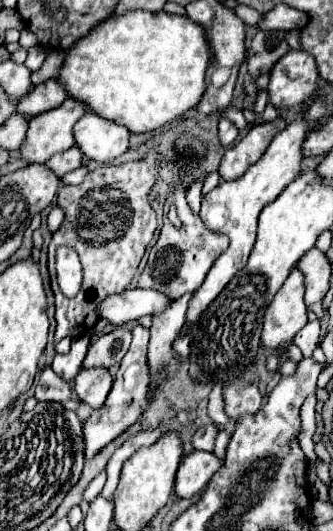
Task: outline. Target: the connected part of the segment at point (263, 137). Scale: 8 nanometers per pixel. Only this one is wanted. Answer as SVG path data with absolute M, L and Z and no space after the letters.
M284 120L254 126L236 146L226 150L220 162L220 176L224 180L234 180L242 176L254 162L260 160L274 134L278 134L282 128L284 128Z

